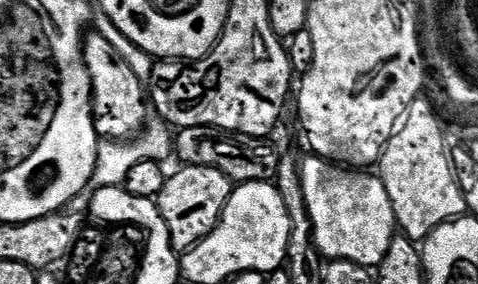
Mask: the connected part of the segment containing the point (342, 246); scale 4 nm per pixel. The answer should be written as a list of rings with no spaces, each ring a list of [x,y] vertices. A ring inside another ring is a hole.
[[[308,155],[305,161],[299,162],[302,191],[306,195],[306,207],[312,220],[312,234],[316,240],[316,248],[321,258],[333,261],[353,261],[355,265],[378,267],[390,251],[392,238],[397,236],[398,226],[394,207],[390,203],[390,195],[386,195],[386,187],[379,176],[368,171],[353,171],[348,167],[337,167],[323,157]]]

